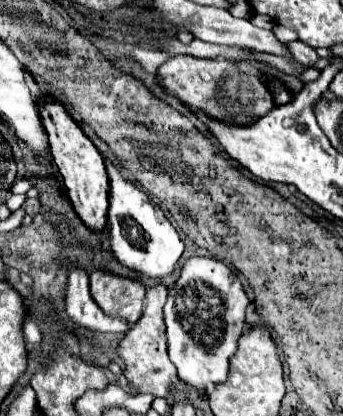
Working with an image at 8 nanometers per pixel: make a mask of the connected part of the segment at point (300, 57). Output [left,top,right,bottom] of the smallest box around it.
[288,40,320,66]

